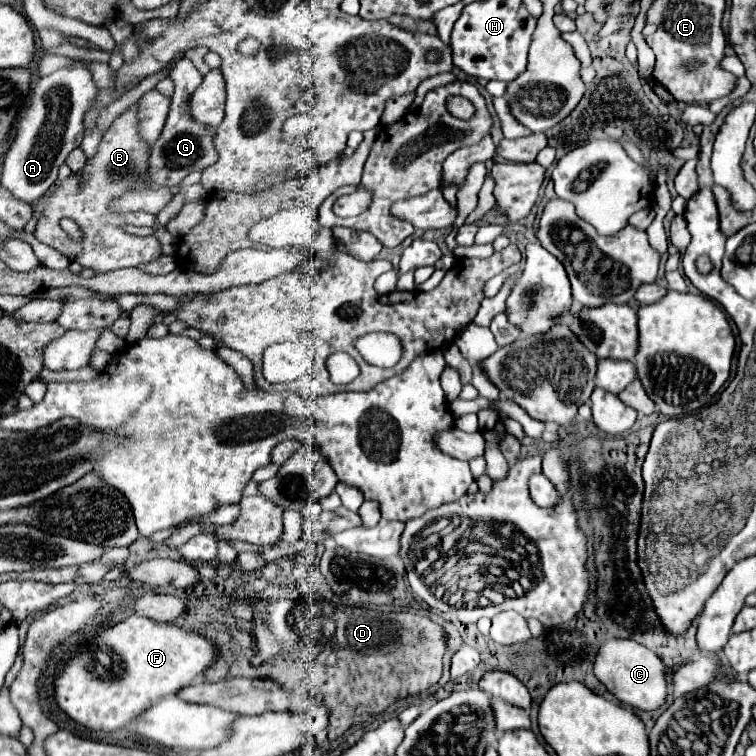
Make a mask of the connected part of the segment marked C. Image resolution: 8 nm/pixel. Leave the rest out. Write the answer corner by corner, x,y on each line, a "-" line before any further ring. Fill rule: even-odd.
607,640
595,658
595,676
607,686
607,690
617,696
623,704
639,710
657,710
667,702
667,680
663,660
639,642
629,640

